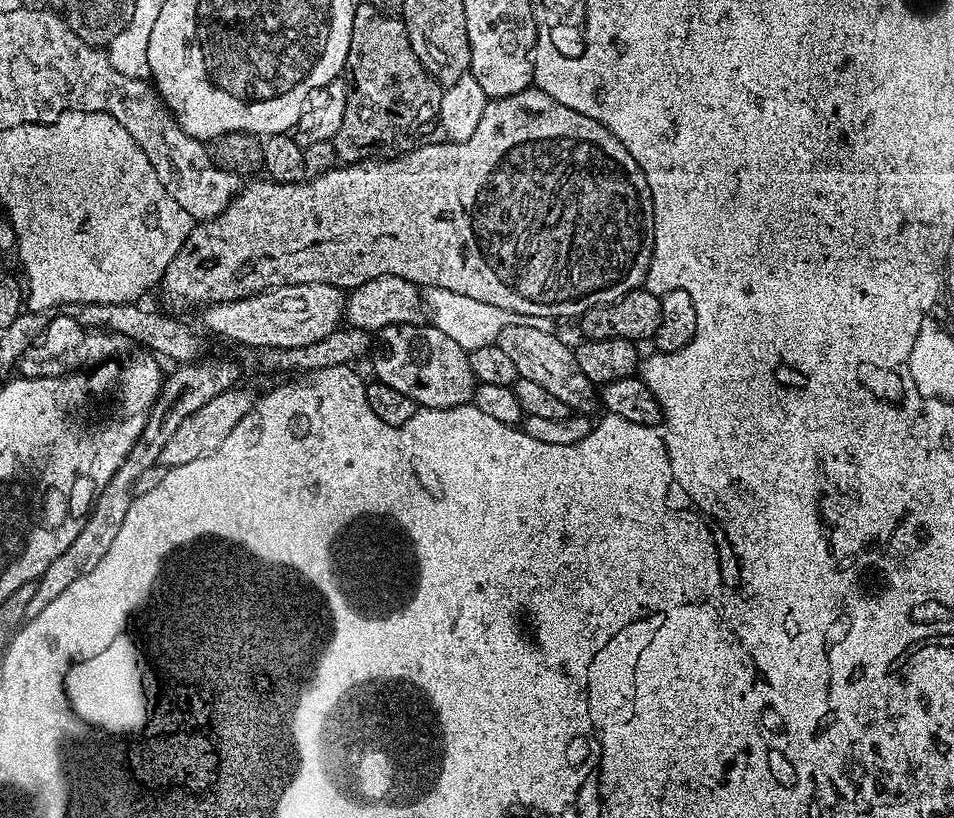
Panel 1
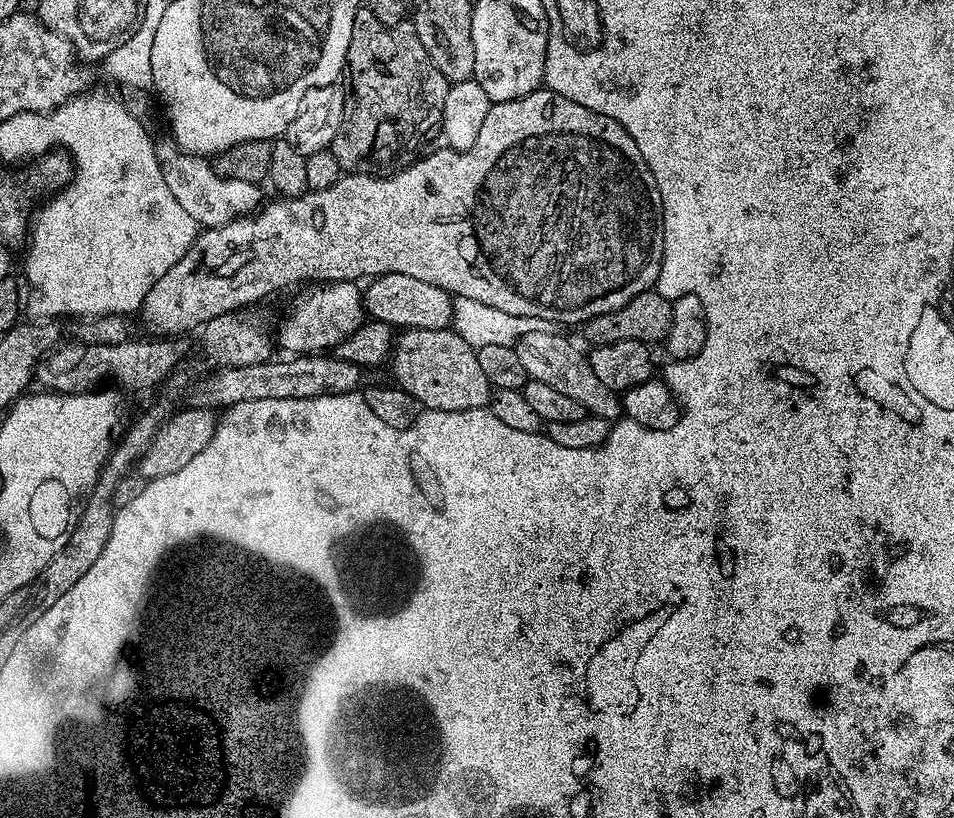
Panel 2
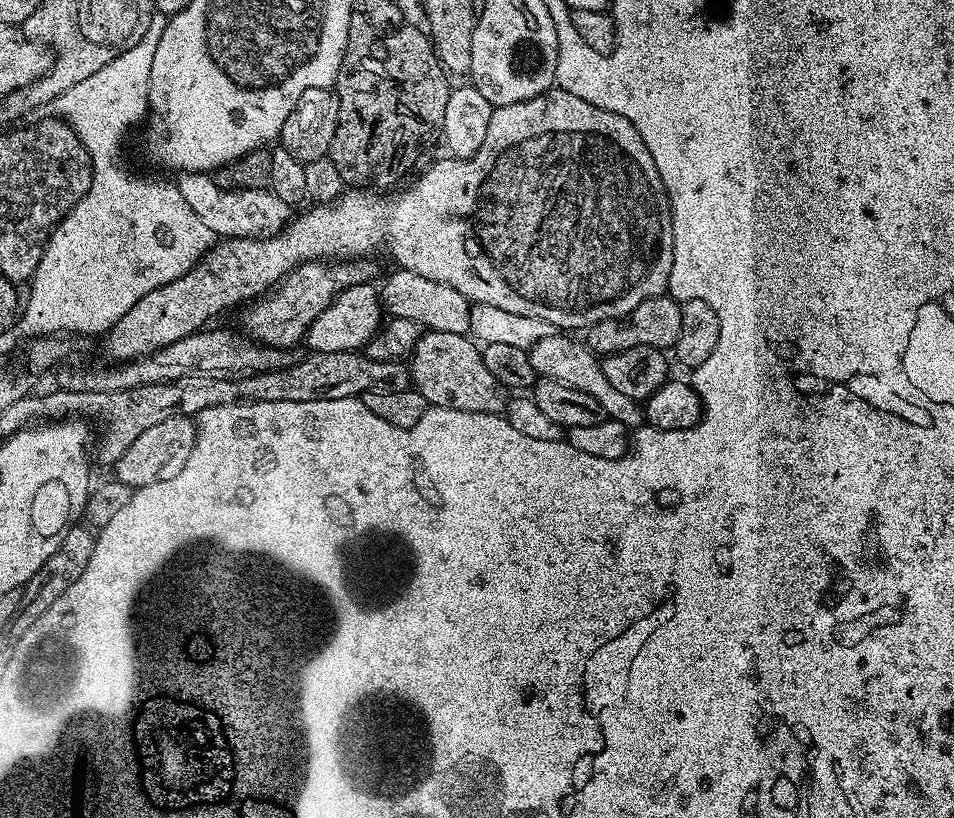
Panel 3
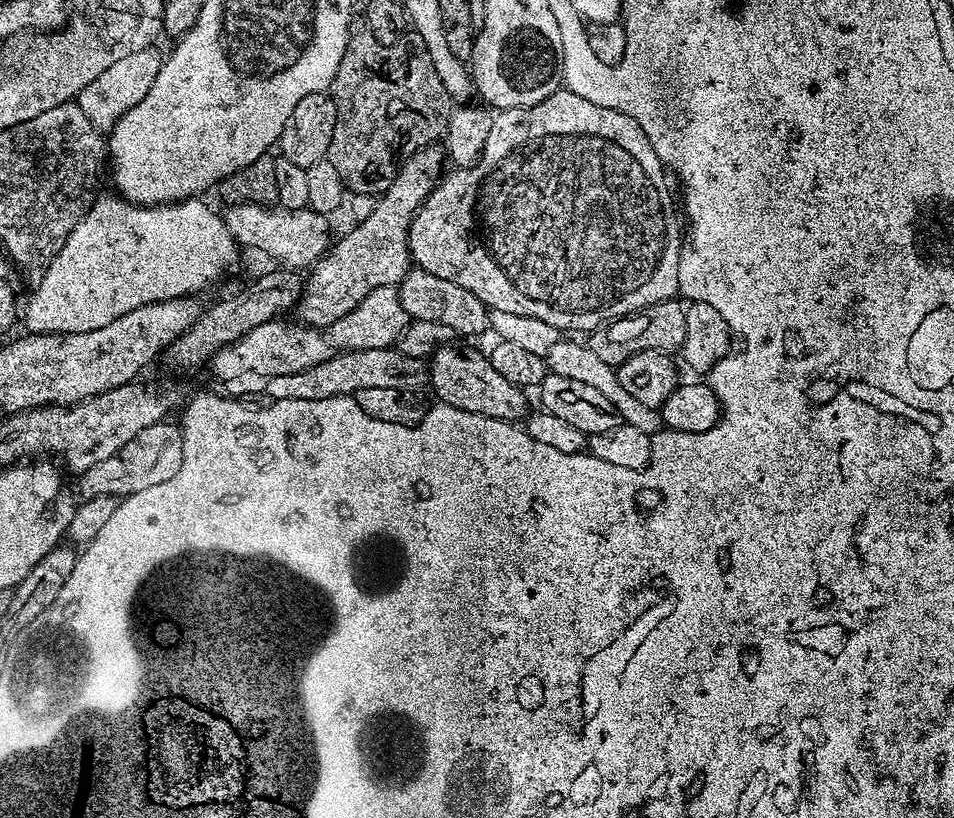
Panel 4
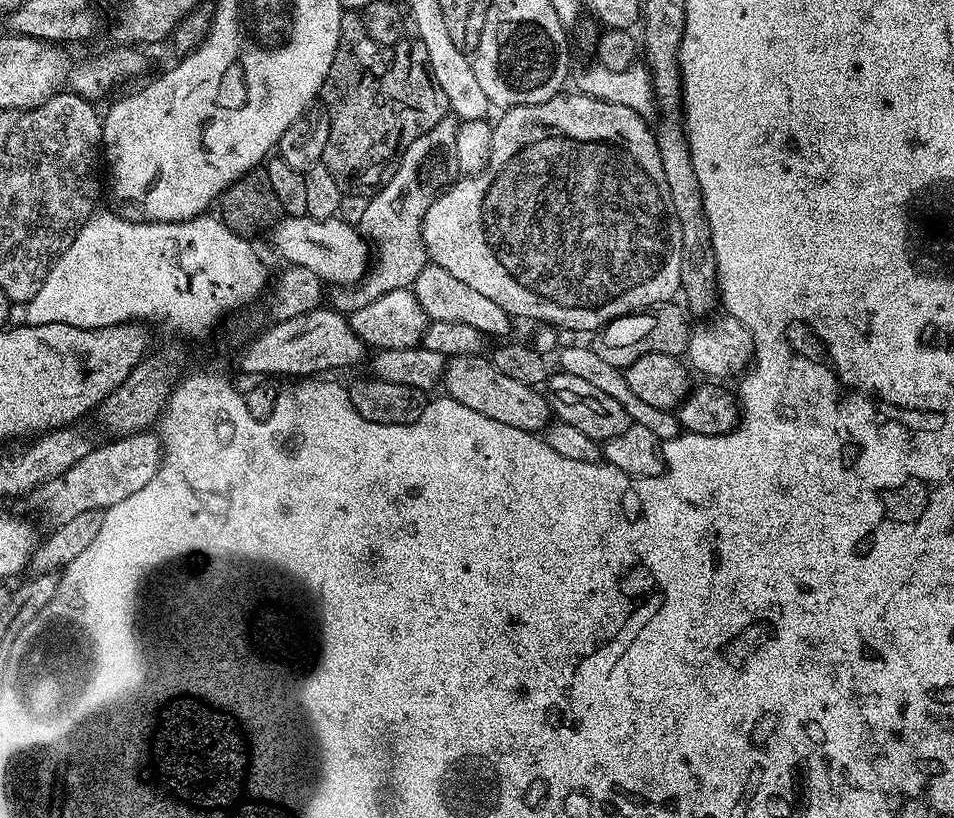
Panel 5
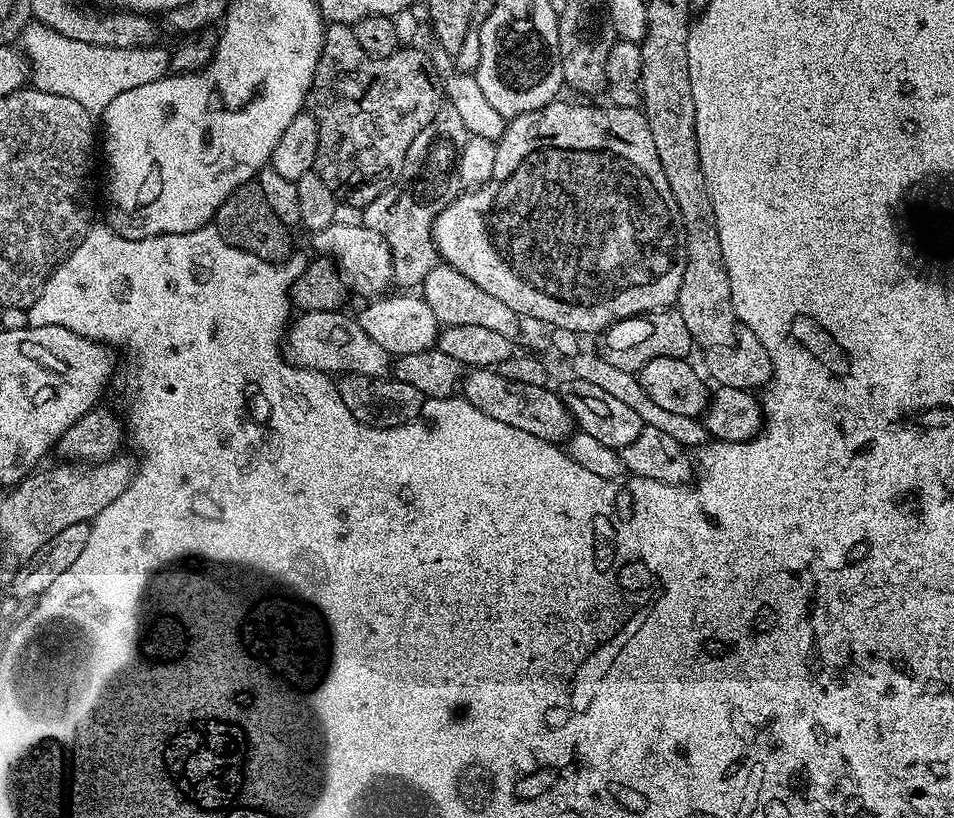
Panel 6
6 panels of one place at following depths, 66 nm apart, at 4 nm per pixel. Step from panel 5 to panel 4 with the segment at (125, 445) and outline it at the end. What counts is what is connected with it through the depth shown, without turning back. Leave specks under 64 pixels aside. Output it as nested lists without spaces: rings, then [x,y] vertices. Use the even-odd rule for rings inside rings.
[[[165,422],[146,426],[142,434],[130,438],[118,454],[106,458],[106,462],[98,462],[98,466],[90,466],[90,470],[79,473],[81,497],[115,496],[123,498],[142,494],[142,490],[150,490],[150,486],[162,486],[162,482],[170,482],[174,474],[182,466],[182,434],[179,423]]]

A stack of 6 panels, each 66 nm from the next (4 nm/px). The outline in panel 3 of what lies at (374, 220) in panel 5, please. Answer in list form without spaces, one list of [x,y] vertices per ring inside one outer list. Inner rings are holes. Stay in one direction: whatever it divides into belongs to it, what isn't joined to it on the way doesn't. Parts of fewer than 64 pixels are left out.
[[[357,258],[347,262],[328,263],[323,260],[312,260],[309,264],[301,264],[293,272],[289,272],[278,287],[267,297],[251,305],[252,308],[244,316],[243,331],[251,339],[267,344],[270,348],[291,349],[305,339],[308,327],[336,300],[336,294],[355,284],[366,284],[375,281],[376,268],[364,258]]]

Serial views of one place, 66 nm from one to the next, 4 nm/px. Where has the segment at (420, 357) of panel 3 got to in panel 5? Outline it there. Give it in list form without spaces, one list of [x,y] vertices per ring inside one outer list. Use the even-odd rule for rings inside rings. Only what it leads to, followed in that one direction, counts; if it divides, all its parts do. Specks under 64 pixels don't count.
[[[484,354],[451,357],[444,370],[442,388],[454,402],[462,402],[462,406],[467,406],[469,410],[478,410],[478,414],[494,418],[494,422],[518,426],[518,430],[539,433],[547,429],[553,419],[548,397],[539,387],[522,386],[522,382],[517,382],[515,378],[498,374],[491,359]]]

